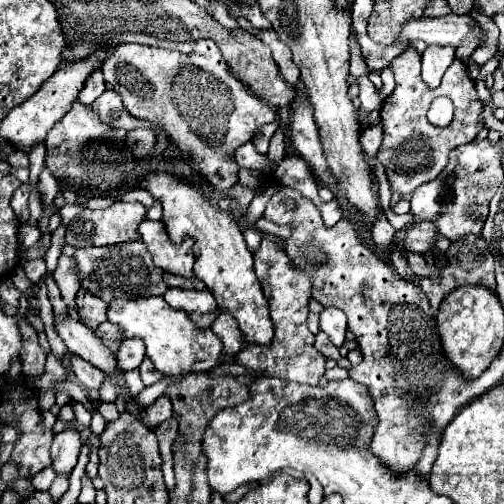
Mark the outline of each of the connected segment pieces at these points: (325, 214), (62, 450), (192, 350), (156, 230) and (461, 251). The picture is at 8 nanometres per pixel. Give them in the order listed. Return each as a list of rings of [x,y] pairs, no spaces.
[[[320,201],[318,209],[320,209],[322,219],[324,219],[326,225],[334,225],[342,217],[342,209],[340,209],[340,205],[336,201],[330,201],[330,203],[322,203]]]
[[[68,427],[54,435],[52,441],[52,467],[56,473],[70,473],[78,461],[78,453],[82,449],[82,433],[76,427]]]
[[[162,297],[112,299],[108,303],[108,321],[122,329],[124,339],[142,339],[146,357],[164,375],[180,375],[190,371],[208,371],[224,359],[224,345],[211,329],[198,329],[182,311],[172,311]]]
[[[142,221],[138,233],[146,243],[156,267],[172,275],[192,277],[194,255],[182,255],[182,251],[170,243],[166,229],[160,221]]]
[[[466,235],[464,239],[458,239],[456,243],[450,243],[450,249],[446,253],[446,263],[438,265],[440,277],[432,279],[432,277],[424,277],[420,279],[420,287],[426,293],[426,297],[432,303],[432,309],[440,307],[440,301],[444,299],[444,295],[448,295],[452,289],[460,287],[460,285],[472,285],[472,283],[484,283],[488,287],[496,287],[494,281],[494,255],[488,249],[488,243],[480,237],[480,235]]]

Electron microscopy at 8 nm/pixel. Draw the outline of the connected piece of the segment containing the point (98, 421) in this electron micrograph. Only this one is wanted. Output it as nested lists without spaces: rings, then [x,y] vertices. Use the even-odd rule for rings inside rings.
[[[94,409],[94,411],[92,411],[92,423],[90,423],[90,437],[98,437],[98,435],[104,431],[106,425],[107,420],[100,415],[98,409]]]

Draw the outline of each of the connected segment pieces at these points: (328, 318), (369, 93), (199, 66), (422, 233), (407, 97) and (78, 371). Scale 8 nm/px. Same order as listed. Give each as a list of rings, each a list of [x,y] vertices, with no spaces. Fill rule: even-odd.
[[[324,307],[320,313],[320,329],[328,333],[332,343],[337,348],[344,345],[344,335],[346,335],[346,317],[344,311],[336,307]]]
[[[360,75],[360,77],[356,77],[356,83],[360,87],[358,97],[360,97],[360,103],[362,103],[362,111],[370,113],[374,109],[380,109],[382,107],[382,101],[378,99],[376,87],[370,83],[370,79],[366,75]]]
[[[202,39],[190,55],[160,47],[146,47],[138,43],[118,45],[104,59],[102,73],[104,79],[112,85],[112,89],[122,97],[122,103],[130,111],[130,115],[154,123],[158,129],[166,131],[166,135],[178,149],[194,155],[200,173],[218,191],[228,189],[238,181],[238,165],[232,161],[234,151],[246,141],[250,141],[260,125],[272,123],[276,119],[272,107],[268,107],[260,97],[256,97],[248,87],[244,87],[234,75],[228,73],[218,45],[210,39]]]
[[[432,221],[416,223],[410,229],[400,229],[394,233],[394,243],[422,255],[434,247],[434,241],[436,241],[436,225]]]
[[[408,47],[402,55],[392,59],[390,69],[396,79],[396,87],[390,97],[384,99],[384,107],[380,109],[382,117],[382,145],[376,153],[376,159],[386,167],[386,177],[392,193],[400,193],[402,197],[412,195],[412,191],[440,175],[440,171],[448,165],[448,153],[464,143],[470,143],[478,131],[484,127],[480,113],[482,101],[476,95],[474,81],[468,77],[468,69],[462,61],[454,61],[442,77],[442,85],[430,89],[420,77],[420,53],[414,47]],[[436,97],[448,97],[454,101],[454,119],[448,127],[436,127],[428,121],[426,113],[430,103]]]
[[[72,357],[72,373],[88,389],[100,389],[102,387],[102,381],[106,379],[106,373],[104,371],[92,367],[90,363],[86,363],[80,357]]]

